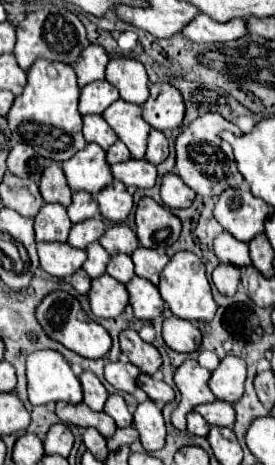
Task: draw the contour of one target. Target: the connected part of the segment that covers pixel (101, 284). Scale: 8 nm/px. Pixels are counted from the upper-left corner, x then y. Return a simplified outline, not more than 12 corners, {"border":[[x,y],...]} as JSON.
{"border":[[104,274],[88,300],[96,318],[120,316],[128,306],[124,284]]}

